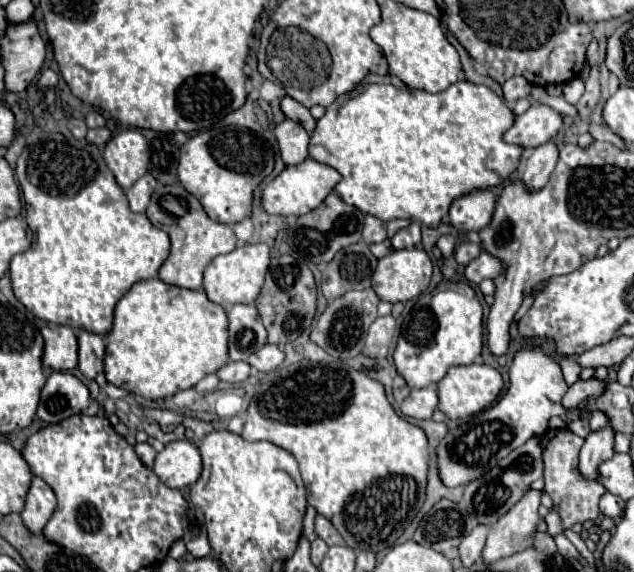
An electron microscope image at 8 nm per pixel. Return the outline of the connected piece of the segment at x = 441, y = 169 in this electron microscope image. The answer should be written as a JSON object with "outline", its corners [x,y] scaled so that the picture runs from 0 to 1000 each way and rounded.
{"outline":[[[585,131],[585,135],[576,135],[576,145],[569,142],[569,152],[554,159],[554,163],[544,163],[541,170],[535,170],[528,180],[522,180],[513,194],[513,201],[500,212],[500,222],[497,229],[491,233],[491,243],[487,243],[487,274],[503,281],[503,285],[513,285],[525,295],[532,295],[538,302],[538,316],[532,320],[528,327],[528,337],[550,358],[563,362],[569,372],[582,372],[582,376],[591,376],[604,386],[617,386],[617,383],[651,383],[651,386],[664,386],[677,397],[689,397],[696,379],[705,372],[711,351],[724,341],[733,341],[746,330],[765,330],[765,327],[781,327],[787,320],[793,320],[815,292],[819,292],[819,271],[822,271],[822,257],[812,257],[812,253],[800,253],[790,240],[793,233],[806,222],[809,215],[809,198],[806,191],[797,187],[793,173],[784,170],[771,152],[765,149],[749,149],[749,145],[740,145],[740,142],[721,142],[715,145],[711,152],[705,152],[702,159],[692,159],[692,163],[677,163],[677,159],[655,159],[655,156],[645,156],[642,149],[636,149],[623,131],[607,131],[607,135],[595,135],[595,131]]]}

